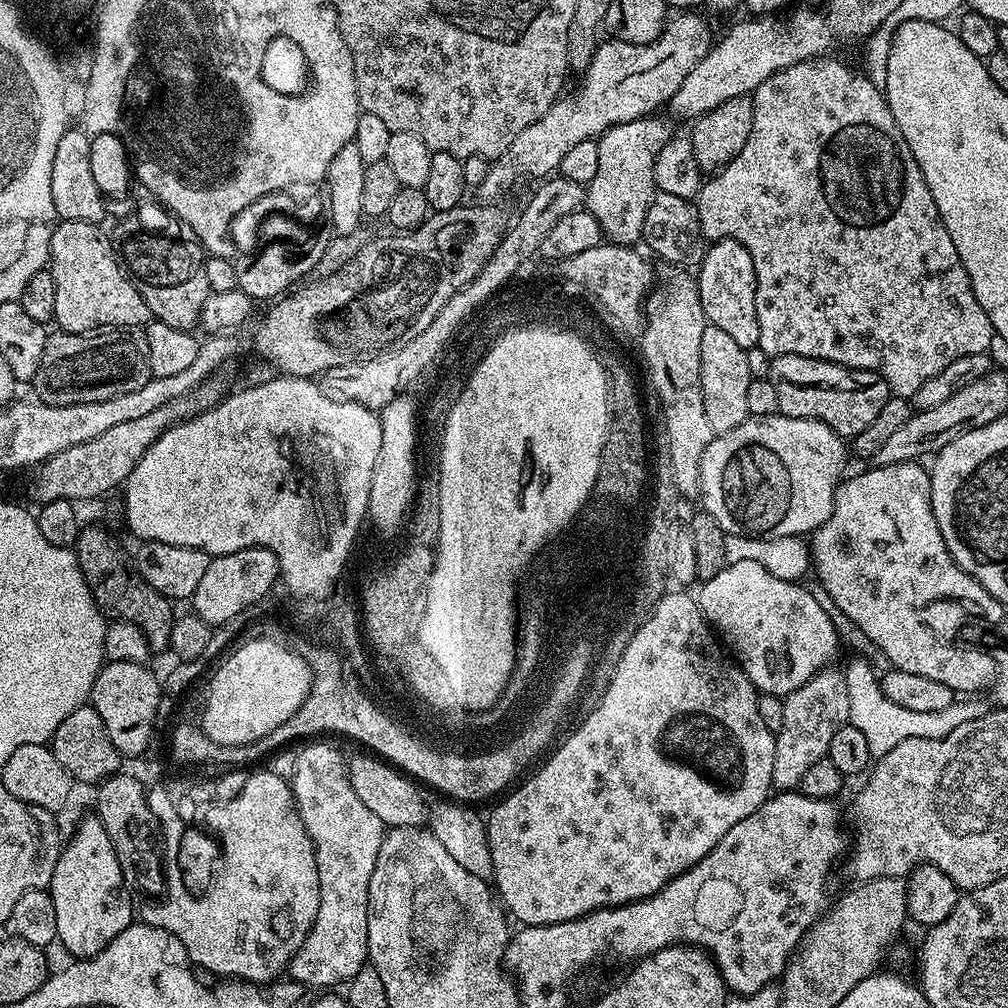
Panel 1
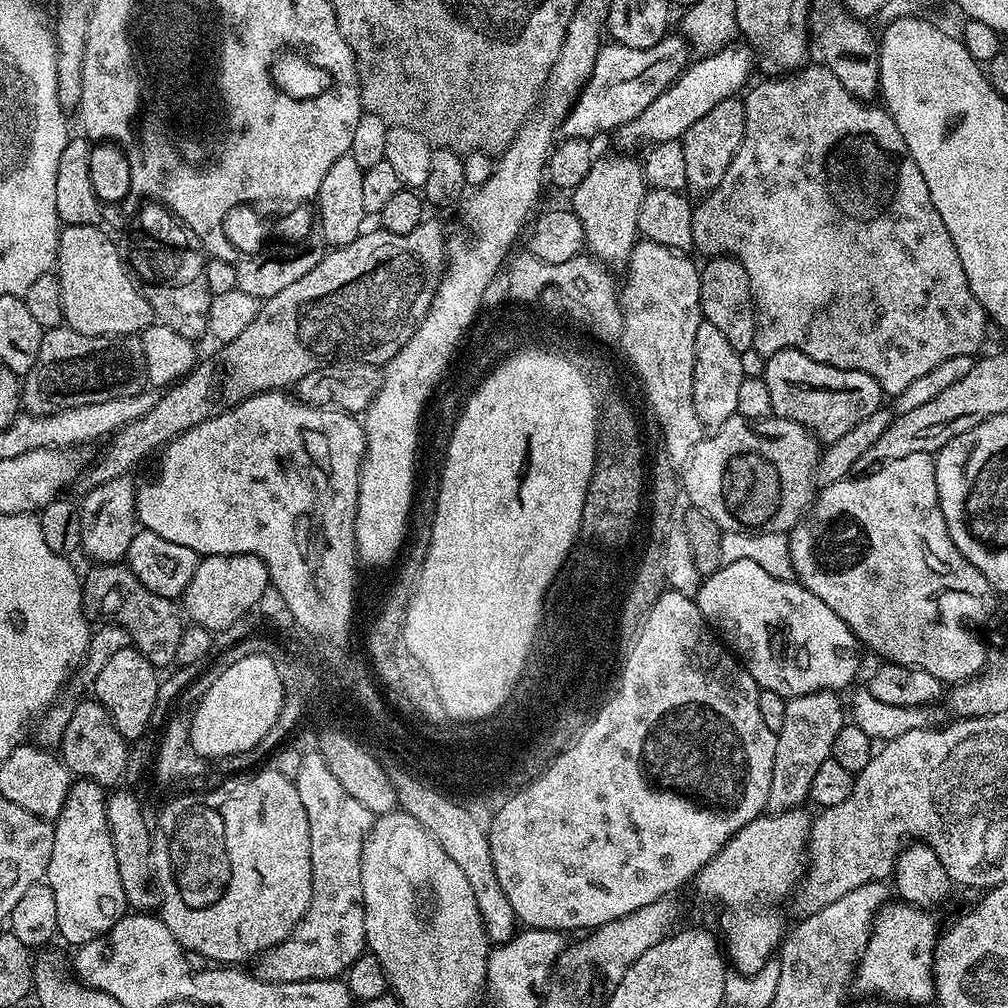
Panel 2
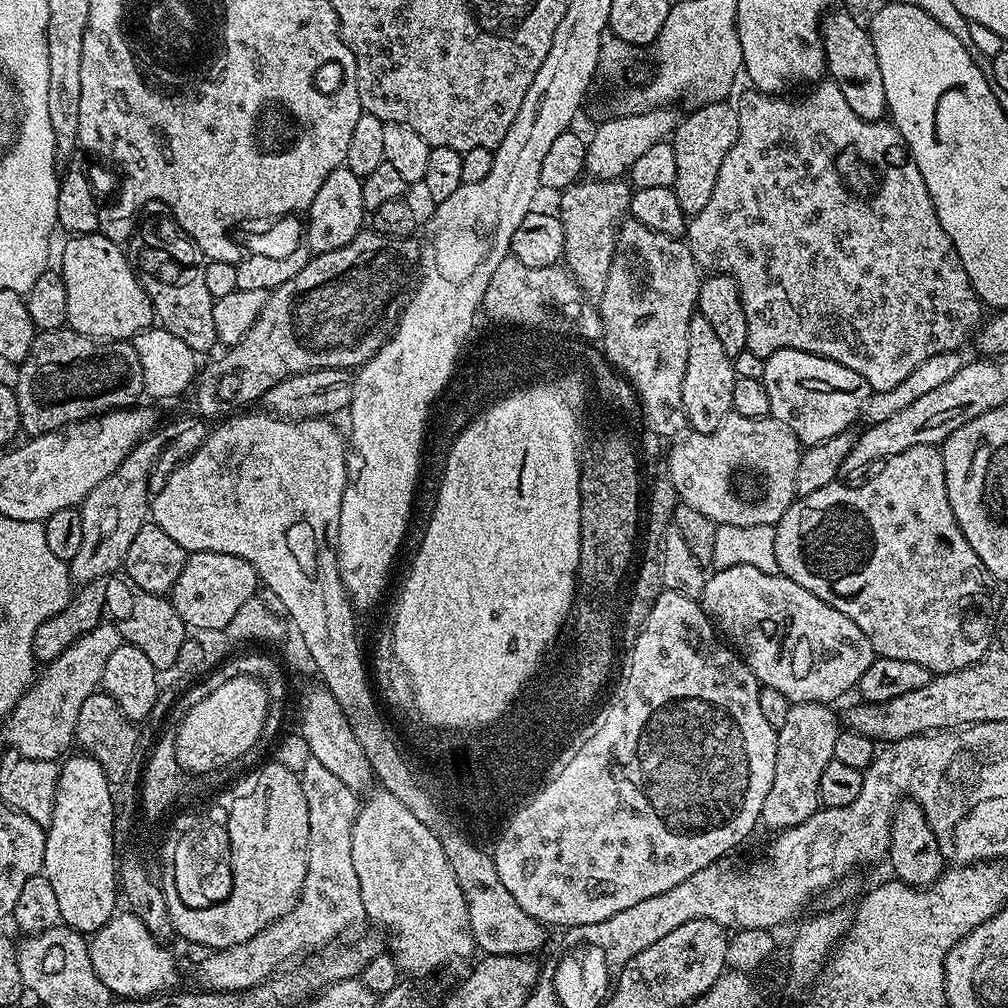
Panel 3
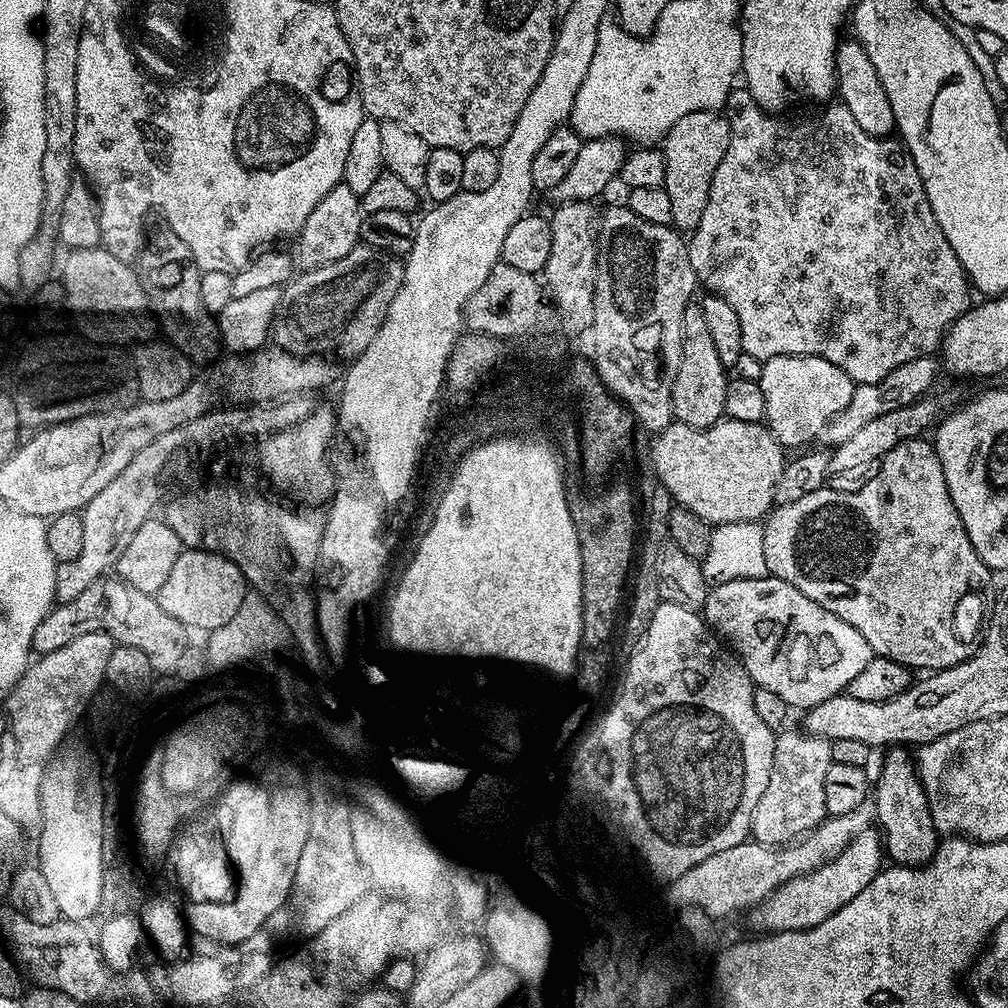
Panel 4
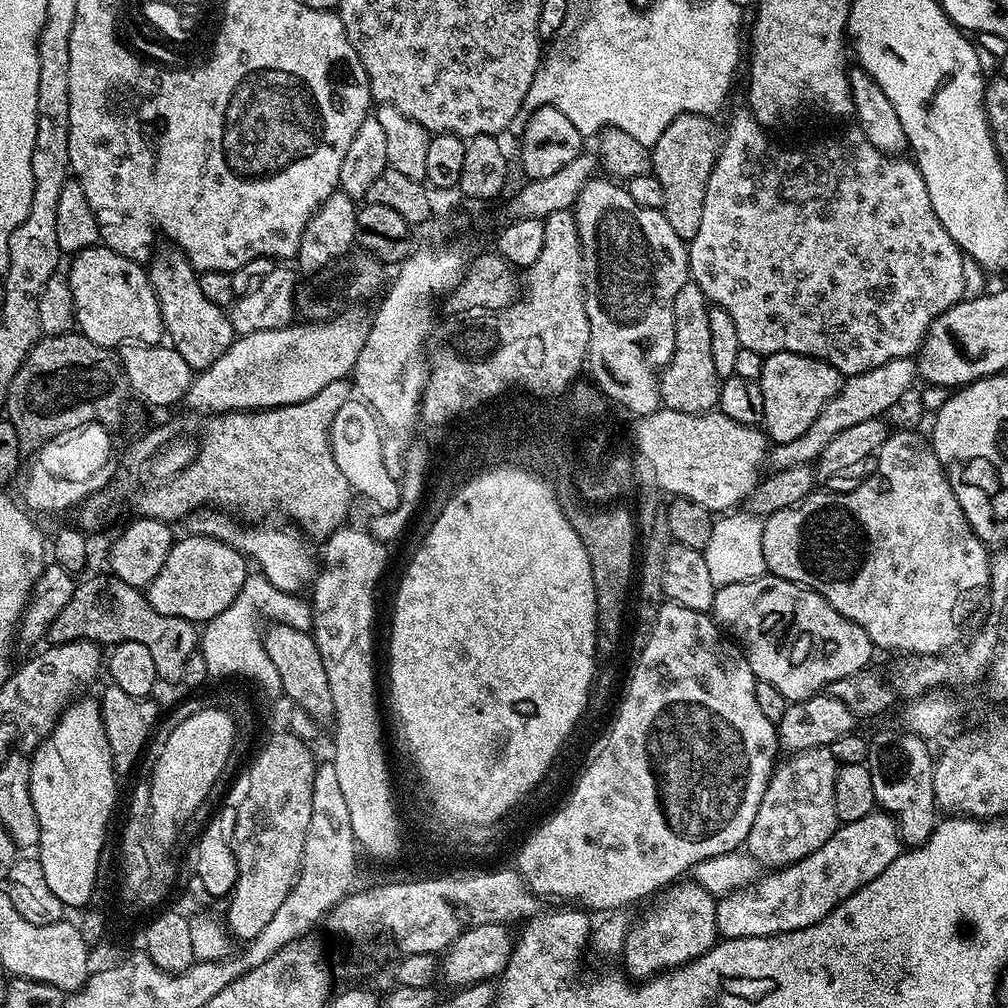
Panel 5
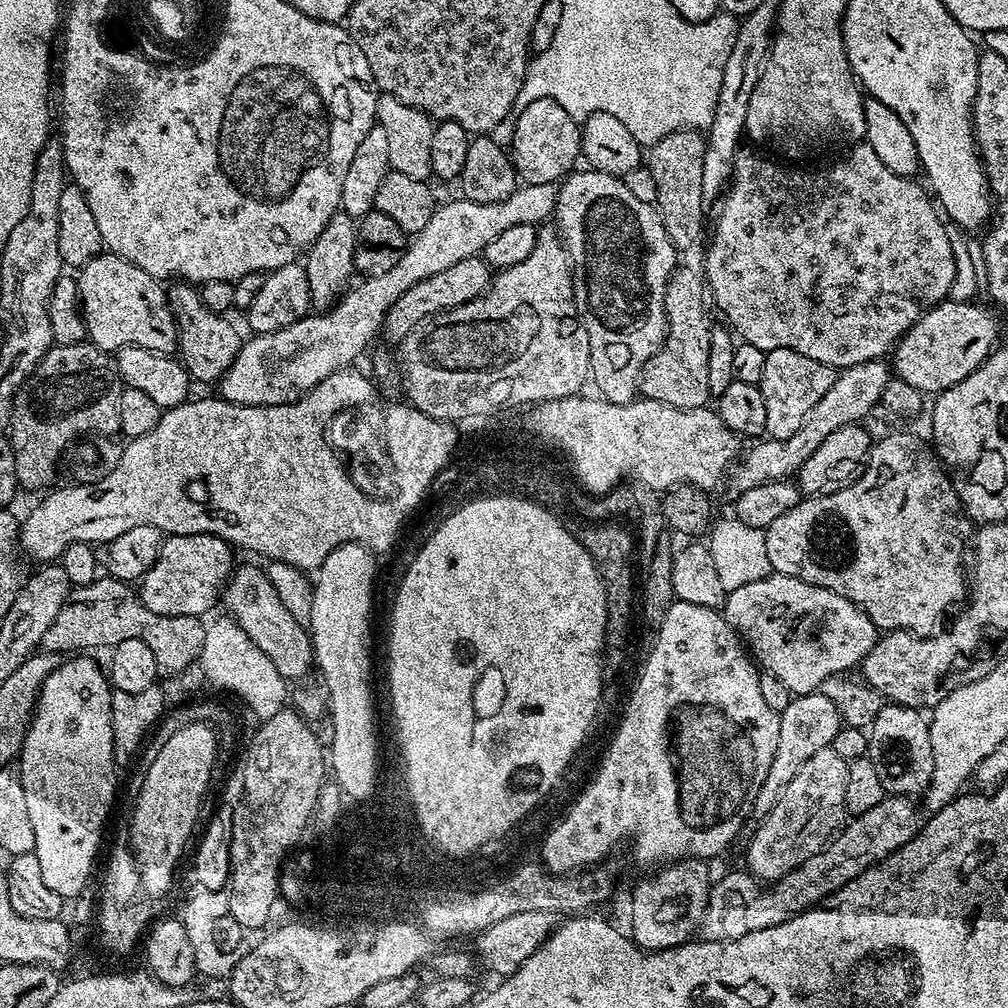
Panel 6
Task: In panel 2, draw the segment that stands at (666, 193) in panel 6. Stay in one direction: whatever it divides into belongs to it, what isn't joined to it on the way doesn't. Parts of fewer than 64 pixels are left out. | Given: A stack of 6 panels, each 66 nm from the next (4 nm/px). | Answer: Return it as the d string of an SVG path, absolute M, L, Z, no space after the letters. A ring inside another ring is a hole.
M733 98L718 102L714 110L710 110L708 114L702 114L702 118L698 118L698 122L694 122L690 130L686 130L682 143L686 154L686 182L689 193L707 194L718 186L718 182L722 182L738 146L742 146L745 126L746 114L743 99Z

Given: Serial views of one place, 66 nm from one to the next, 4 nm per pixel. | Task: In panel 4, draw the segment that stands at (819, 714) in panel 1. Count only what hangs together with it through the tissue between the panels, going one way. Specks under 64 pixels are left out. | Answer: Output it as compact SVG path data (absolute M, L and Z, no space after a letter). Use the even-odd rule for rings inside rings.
M784 730L776 736L774 762L770 770L770 782L766 782L766 791L758 801L758 810L754 810L751 839L757 844L783 846L807 836L828 816L826 810L826 770L832 765L832 741L823 736L809 736L803 730L788 732Z

